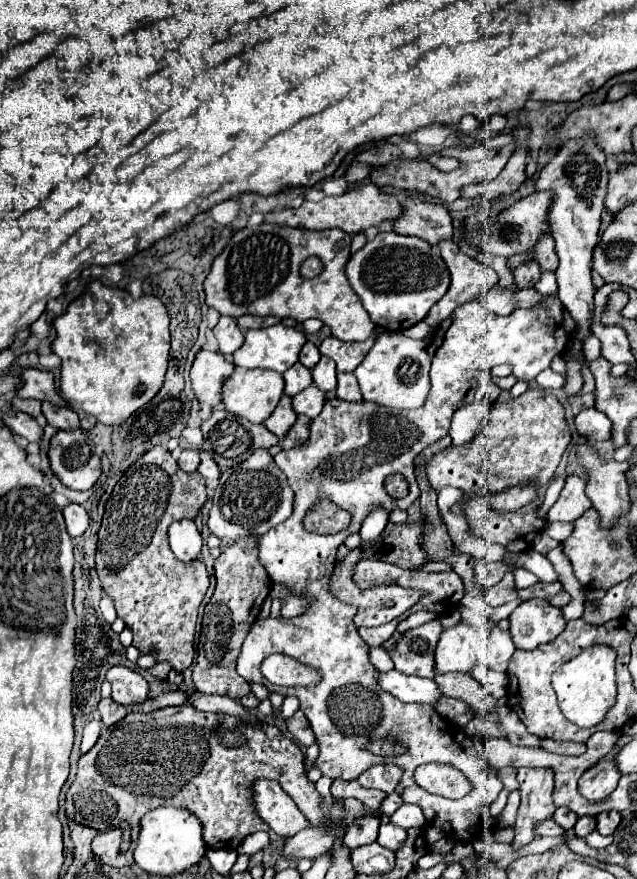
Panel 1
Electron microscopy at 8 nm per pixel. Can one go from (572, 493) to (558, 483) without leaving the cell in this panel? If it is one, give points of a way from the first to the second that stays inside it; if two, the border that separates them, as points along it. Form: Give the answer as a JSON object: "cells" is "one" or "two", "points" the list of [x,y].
{"cells":"two","points":[[547,522],[548,513],[558,500],[567,477]]}

